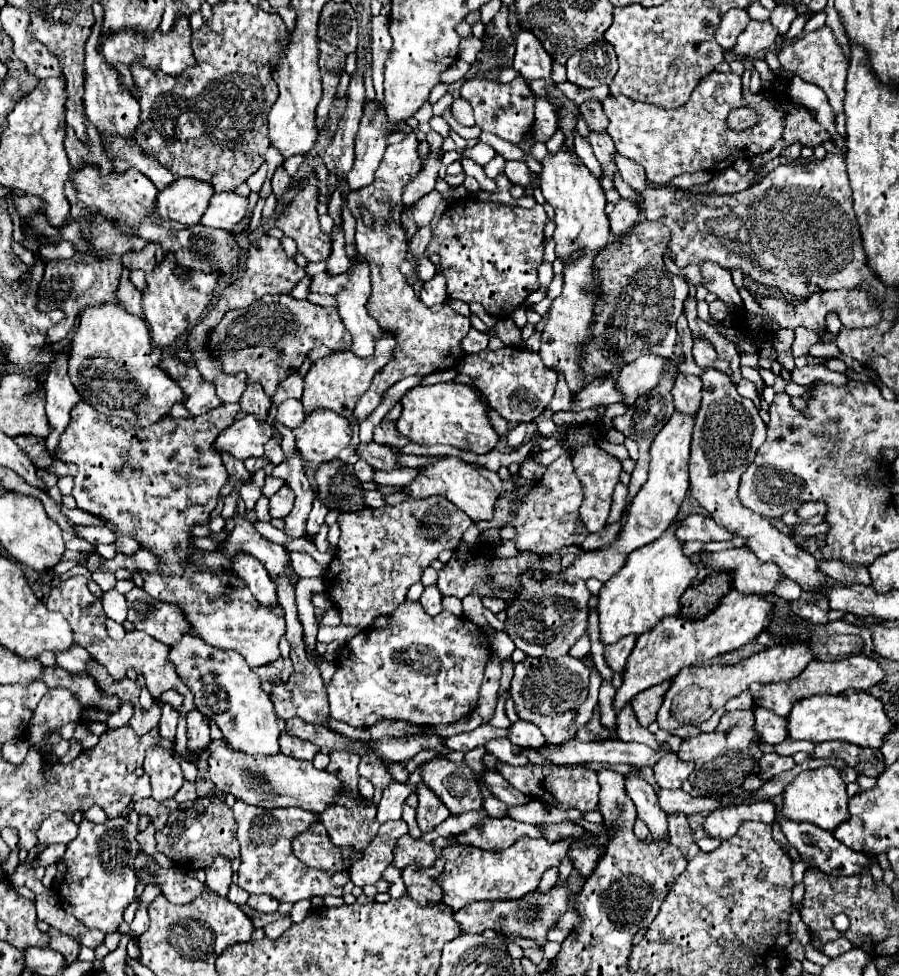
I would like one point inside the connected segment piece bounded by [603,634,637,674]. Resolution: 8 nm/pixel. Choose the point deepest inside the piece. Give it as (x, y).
(616, 655)

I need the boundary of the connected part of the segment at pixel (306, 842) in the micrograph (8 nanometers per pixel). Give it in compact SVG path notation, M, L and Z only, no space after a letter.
M321 822L311 824L305 832L301 832L293 840L293 852L301 862L305 862L311 868L341 872L339 850L331 846L331 840L327 838L327 830L323 830Z

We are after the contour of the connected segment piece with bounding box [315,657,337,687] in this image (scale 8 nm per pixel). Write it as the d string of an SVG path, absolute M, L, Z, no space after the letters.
M317 657L315 658L315 662L319 666L321 677L323 679L325 687L327 687L327 684L331 682L331 678L335 673L335 670L337 669L337 667L335 666L335 662L323 661Z

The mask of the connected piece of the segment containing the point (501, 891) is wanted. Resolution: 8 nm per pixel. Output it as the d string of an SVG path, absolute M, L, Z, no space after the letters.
M519 838L505 850L481 850L471 846L447 846L443 848L443 856L447 858L447 866L439 876L439 884L443 888L443 902L459 910L465 904L477 900L519 900L525 894L533 892L545 870L555 868L567 854L573 838L547 842L545 838Z

